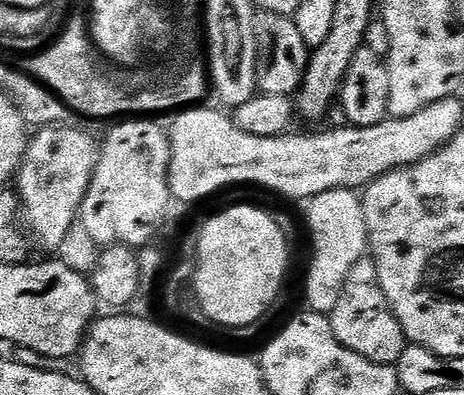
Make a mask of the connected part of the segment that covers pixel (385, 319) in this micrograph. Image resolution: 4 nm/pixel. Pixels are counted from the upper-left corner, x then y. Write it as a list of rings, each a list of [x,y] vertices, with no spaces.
[[[371,256],[360,257],[358,263],[350,267],[349,273],[346,274],[346,283],[342,283],[342,295],[338,295],[338,303],[334,303],[330,320],[338,343],[354,351],[354,355],[370,359],[370,363],[395,365],[398,355],[402,355],[406,338],[378,283],[378,267]]]

